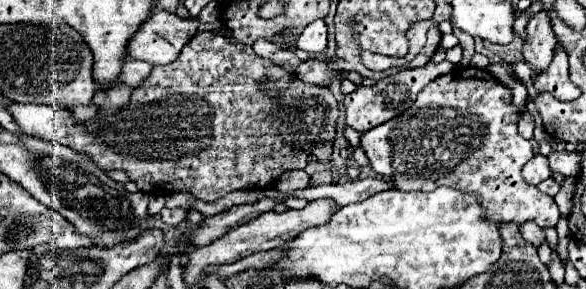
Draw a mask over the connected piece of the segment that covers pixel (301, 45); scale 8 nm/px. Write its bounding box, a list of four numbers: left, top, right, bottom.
[297,20,327,54]

